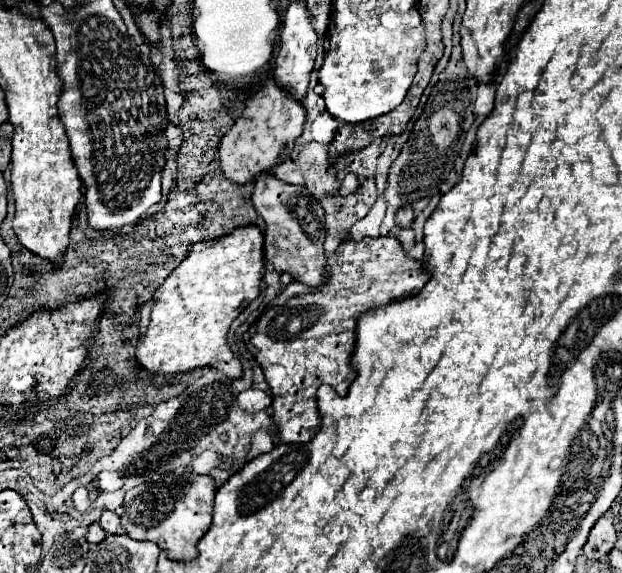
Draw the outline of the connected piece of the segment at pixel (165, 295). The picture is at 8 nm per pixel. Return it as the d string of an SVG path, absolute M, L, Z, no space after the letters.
M255 225L239 227L213 241L195 243L181 265L141 307L141 311L149 313L149 325L137 339L137 361L149 373L185 373L199 367L213 367L229 379L239 379L241 363L227 345L227 329L259 295L261 279L263 235Z

